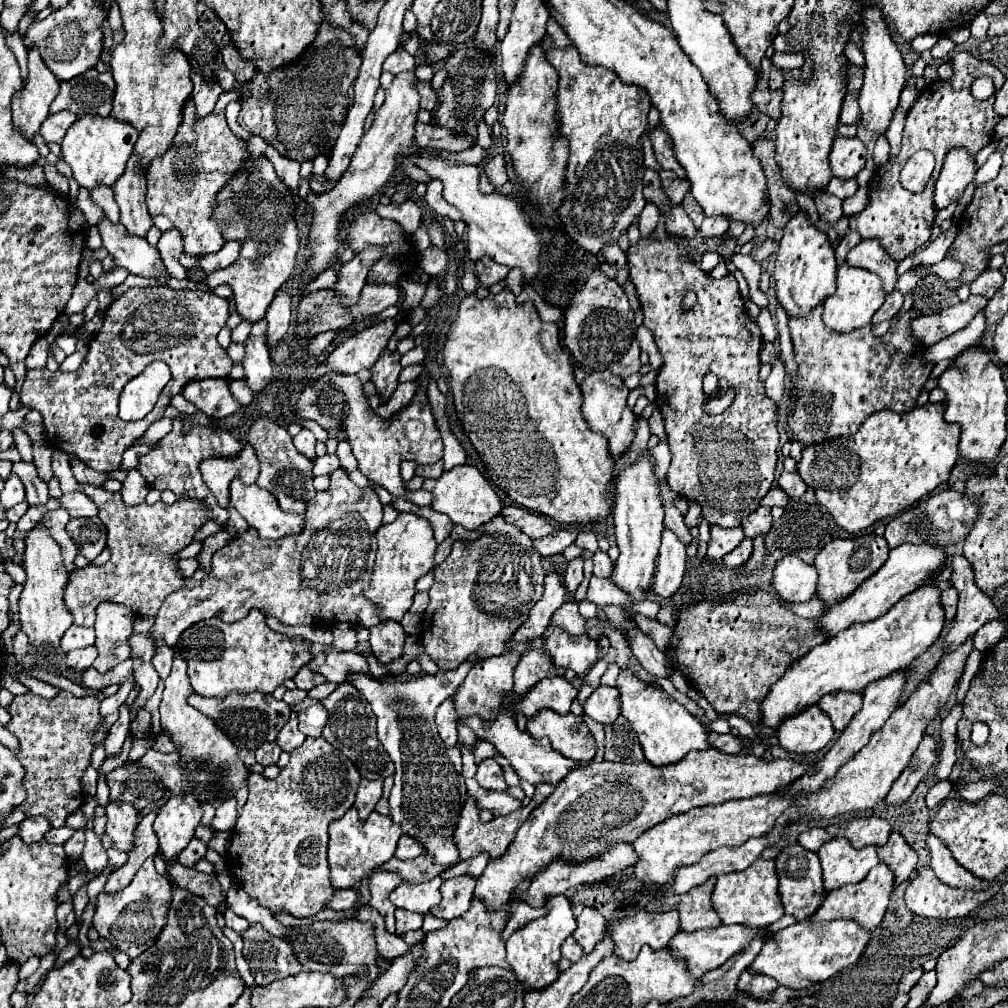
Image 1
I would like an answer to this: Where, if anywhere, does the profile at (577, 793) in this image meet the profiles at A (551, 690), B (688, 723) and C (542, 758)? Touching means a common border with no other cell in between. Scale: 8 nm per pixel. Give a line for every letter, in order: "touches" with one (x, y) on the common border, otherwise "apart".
A: apart
B: touches (677, 761)
C: touches (568, 773)

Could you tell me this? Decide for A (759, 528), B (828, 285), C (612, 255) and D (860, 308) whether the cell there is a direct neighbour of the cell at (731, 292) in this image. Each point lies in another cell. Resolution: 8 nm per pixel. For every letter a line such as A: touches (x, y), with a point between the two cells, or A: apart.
A: touches (750, 513)
B: apart
C: touches (627, 265)
D: apart

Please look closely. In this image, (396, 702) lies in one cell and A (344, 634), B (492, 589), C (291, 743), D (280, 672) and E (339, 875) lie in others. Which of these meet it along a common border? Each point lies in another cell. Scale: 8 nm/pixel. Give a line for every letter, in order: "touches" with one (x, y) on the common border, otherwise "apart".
A: apart
B: touches (458, 666)
C: apart
D: apart
E: touches (396, 823)

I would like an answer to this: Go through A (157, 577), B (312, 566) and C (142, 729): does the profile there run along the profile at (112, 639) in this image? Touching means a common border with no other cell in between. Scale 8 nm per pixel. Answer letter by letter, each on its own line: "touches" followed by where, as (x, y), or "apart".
A: touches (112, 602)
B: touches (129, 645)
C: apart

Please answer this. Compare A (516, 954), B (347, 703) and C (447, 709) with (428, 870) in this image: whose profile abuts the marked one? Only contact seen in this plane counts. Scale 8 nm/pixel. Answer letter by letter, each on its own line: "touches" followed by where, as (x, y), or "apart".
A: apart
B: apart
C: apart

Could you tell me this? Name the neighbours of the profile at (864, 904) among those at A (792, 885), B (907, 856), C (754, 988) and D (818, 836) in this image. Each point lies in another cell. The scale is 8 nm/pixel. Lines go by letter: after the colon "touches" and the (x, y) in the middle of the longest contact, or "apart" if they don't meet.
A: touches (819, 905)
B: touches (891, 870)
C: apart
D: apart

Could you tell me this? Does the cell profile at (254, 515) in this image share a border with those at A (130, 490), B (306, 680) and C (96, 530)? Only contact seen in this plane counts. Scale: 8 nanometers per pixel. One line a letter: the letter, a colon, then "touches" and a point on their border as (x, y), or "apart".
A: apart
B: apart
C: apart

